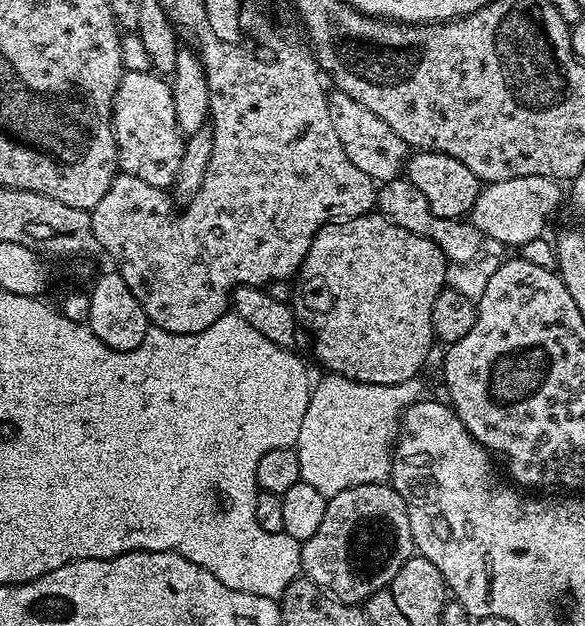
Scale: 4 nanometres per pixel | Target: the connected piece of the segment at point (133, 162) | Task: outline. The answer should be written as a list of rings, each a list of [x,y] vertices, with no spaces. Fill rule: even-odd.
[[[153,72],[122,73],[113,97],[113,131],[117,161],[124,173],[139,176],[148,186],[169,188],[176,183],[185,144],[175,120],[173,88],[164,77]]]

